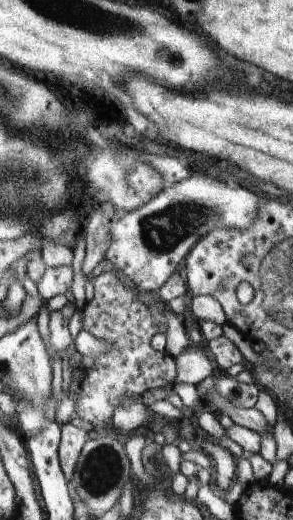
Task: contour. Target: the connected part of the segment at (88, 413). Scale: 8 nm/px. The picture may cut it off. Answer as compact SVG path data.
M106 271L93 278L94 292L93 299L86 302L84 307L84 318L82 328L100 340L110 344L104 354L92 356L91 367L84 369L84 376L79 383L79 393L73 410L83 422L91 424L93 429L106 428L113 422L113 416L120 406L125 402L138 402L144 398L144 393L163 386L176 386L176 375L178 366L176 357L167 351L159 351L153 345L153 339L158 333L164 332L162 327L157 325L151 308L143 303L136 292L128 288L112 271Z

